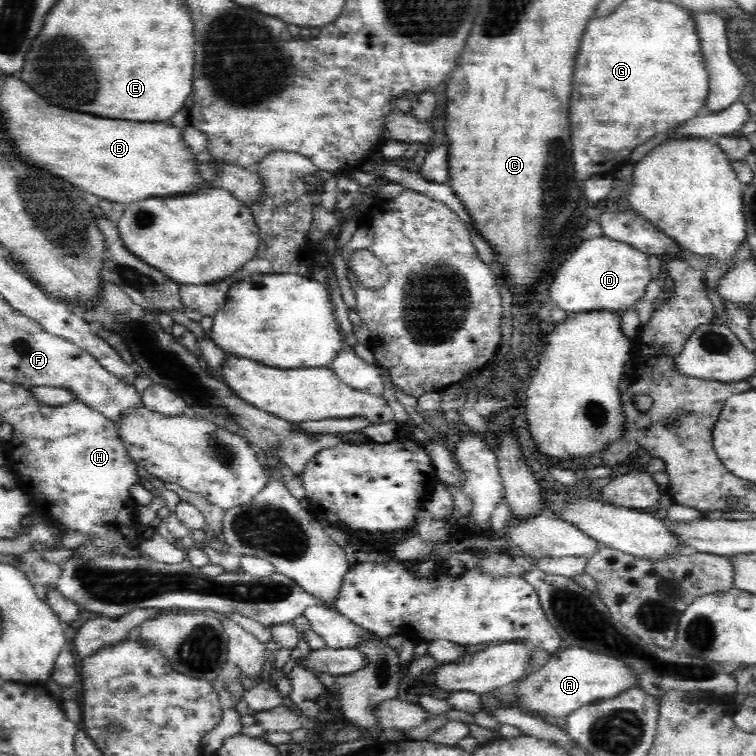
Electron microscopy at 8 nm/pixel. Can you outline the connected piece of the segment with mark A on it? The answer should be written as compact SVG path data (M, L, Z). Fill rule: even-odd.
M566 647L551 653L549 660L539 670L521 677L518 680L518 706L520 709L526 710L532 714L542 712L547 718L552 716L568 716L571 712L582 708L592 702L604 701L619 696L621 693L631 690L632 686L636 686L636 672L630 665L624 663L616 657L608 656L604 653L594 652L587 648Z

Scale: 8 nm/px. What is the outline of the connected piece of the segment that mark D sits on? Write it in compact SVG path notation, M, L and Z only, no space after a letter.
M606 235L580 240L578 248L570 252L568 260L556 269L550 284L551 302L570 313L587 311L623 312L635 306L646 292L652 273L648 266L648 255Z

